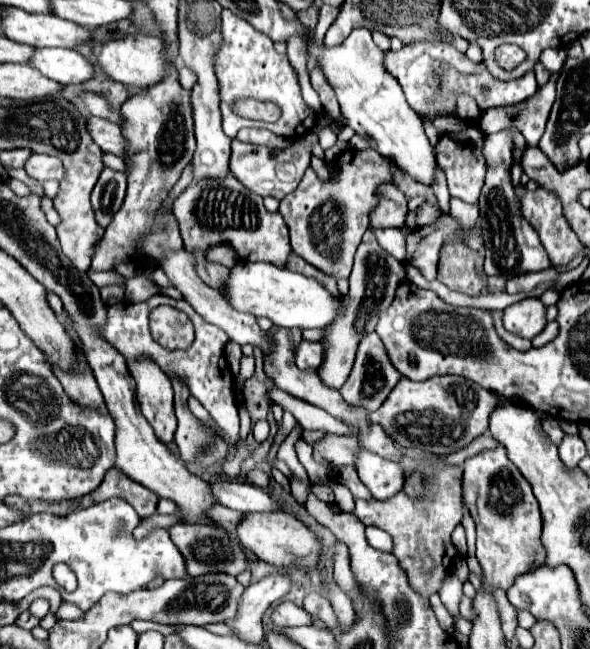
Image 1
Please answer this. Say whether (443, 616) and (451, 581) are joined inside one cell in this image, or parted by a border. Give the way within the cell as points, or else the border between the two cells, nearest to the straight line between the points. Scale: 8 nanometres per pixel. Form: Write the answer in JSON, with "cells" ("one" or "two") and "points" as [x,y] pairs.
{"cells":"two","points":[[439,593],[442,602],[448,609],[448,612],[450,612],[450,614],[455,618]]}

